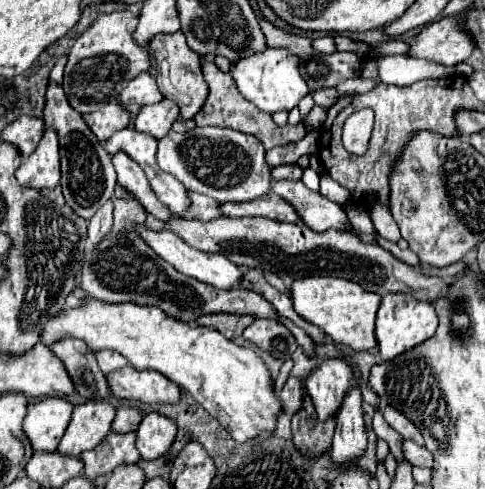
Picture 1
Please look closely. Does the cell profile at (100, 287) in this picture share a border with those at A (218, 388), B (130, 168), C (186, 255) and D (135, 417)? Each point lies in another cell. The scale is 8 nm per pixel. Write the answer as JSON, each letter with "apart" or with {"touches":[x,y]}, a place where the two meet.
{"A":{"touches":[143,305]},"B":{"touches":[141,204]},"C":{"touches":[172,264]},"D":"apart"}

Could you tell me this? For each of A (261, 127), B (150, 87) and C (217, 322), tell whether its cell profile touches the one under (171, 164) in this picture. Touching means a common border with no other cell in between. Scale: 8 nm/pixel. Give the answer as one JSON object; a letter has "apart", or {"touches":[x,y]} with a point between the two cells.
{"A":{"touches":[236,131]},"B":"apart","C":"apart"}

